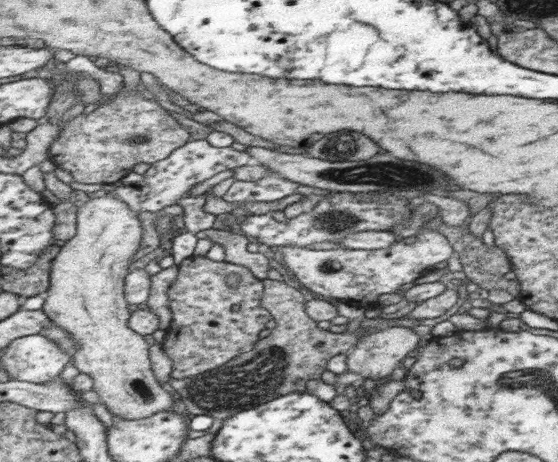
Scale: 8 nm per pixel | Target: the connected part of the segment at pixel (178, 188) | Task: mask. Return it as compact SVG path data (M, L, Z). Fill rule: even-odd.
M190 139L186 144L177 148L172 152L171 156L167 156L165 160L155 162L149 166L149 169L141 175L143 180L138 184L119 186L113 190L113 193L127 205L131 212L157 212L177 203L180 198L186 198L189 195L189 190L208 180L224 170L232 170L236 167L249 164L251 157L245 152L237 152L230 147L216 148L209 146L206 139Z

